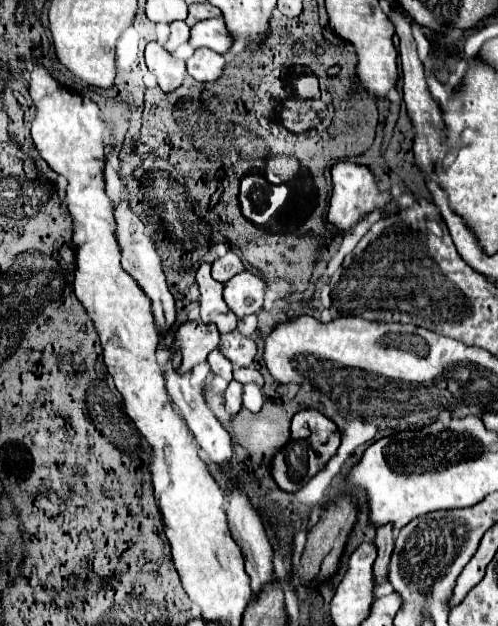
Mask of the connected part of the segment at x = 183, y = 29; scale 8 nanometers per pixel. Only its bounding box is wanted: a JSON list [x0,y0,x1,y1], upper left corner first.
[167,21,189,51]

